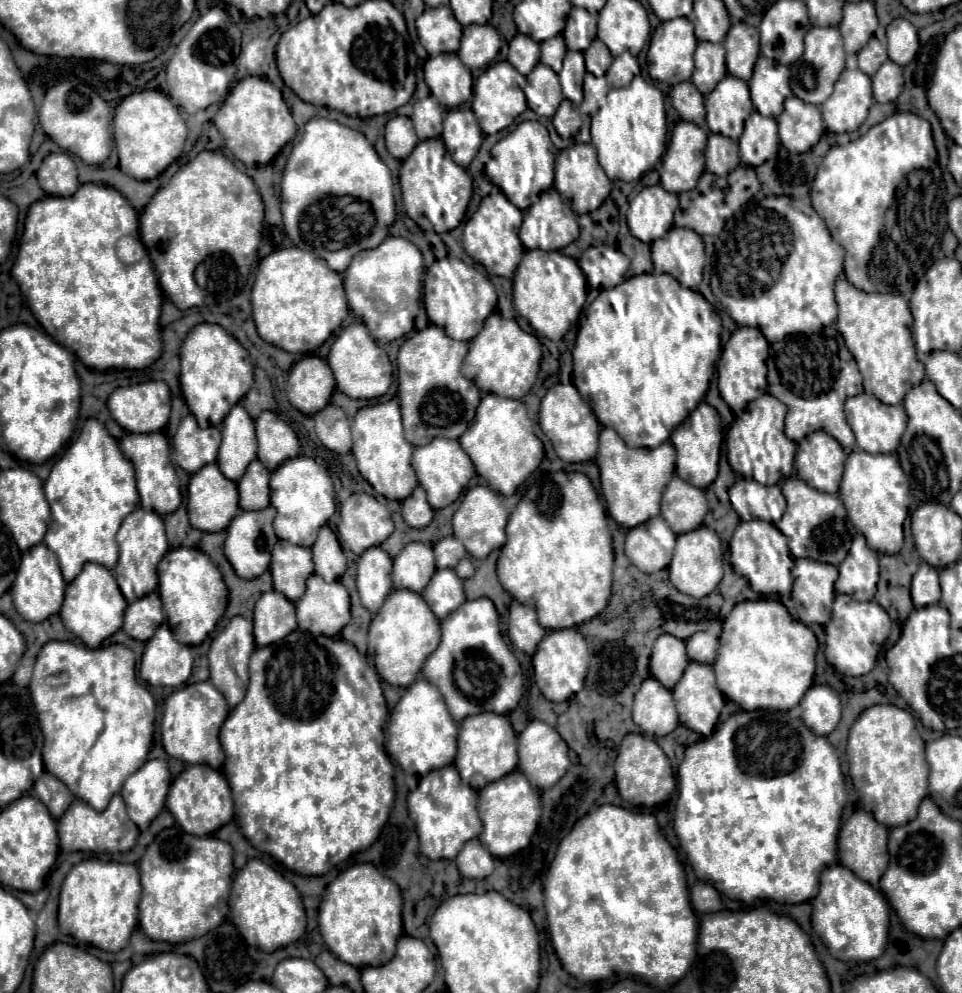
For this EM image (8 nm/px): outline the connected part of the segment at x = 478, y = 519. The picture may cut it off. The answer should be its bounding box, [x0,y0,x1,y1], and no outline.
[452,485,508,559]

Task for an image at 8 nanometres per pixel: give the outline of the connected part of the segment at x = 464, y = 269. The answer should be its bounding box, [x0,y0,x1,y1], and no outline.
[424,257,496,341]

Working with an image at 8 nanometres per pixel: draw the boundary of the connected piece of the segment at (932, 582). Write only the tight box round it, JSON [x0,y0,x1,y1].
[910,563,940,607]

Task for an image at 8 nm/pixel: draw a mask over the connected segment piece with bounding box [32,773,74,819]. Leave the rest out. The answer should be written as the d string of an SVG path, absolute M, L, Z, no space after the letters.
M44 773L40 779L36 779L32 793L48 807L54 819L60 819L60 815L64 815L68 809L68 803L74 799L68 787L64 787L64 783L60 783L60 779L50 773Z

